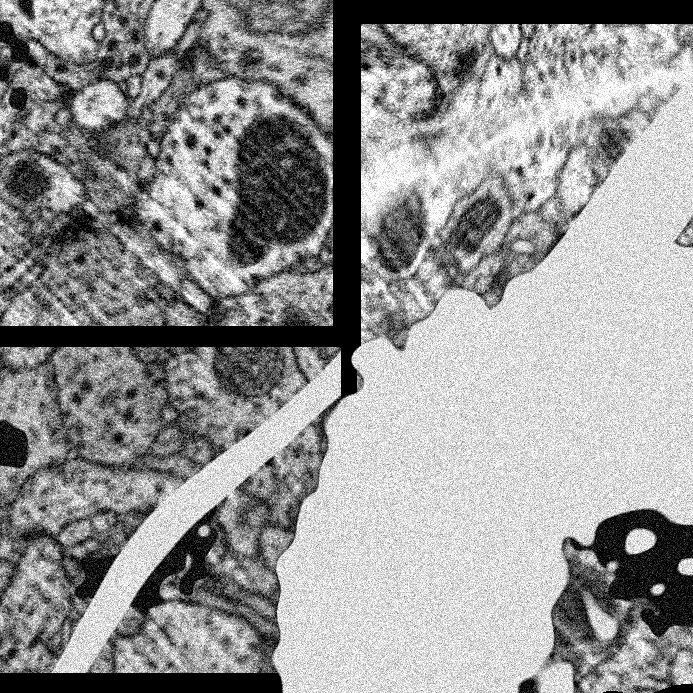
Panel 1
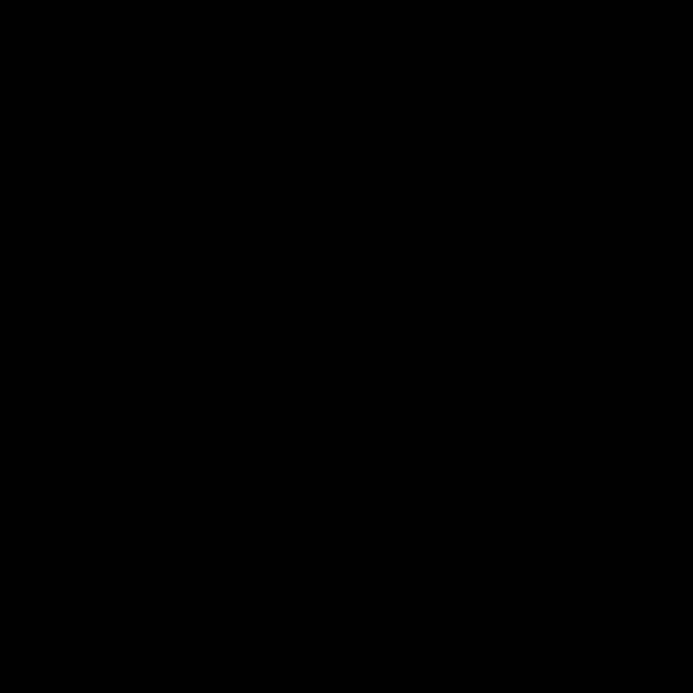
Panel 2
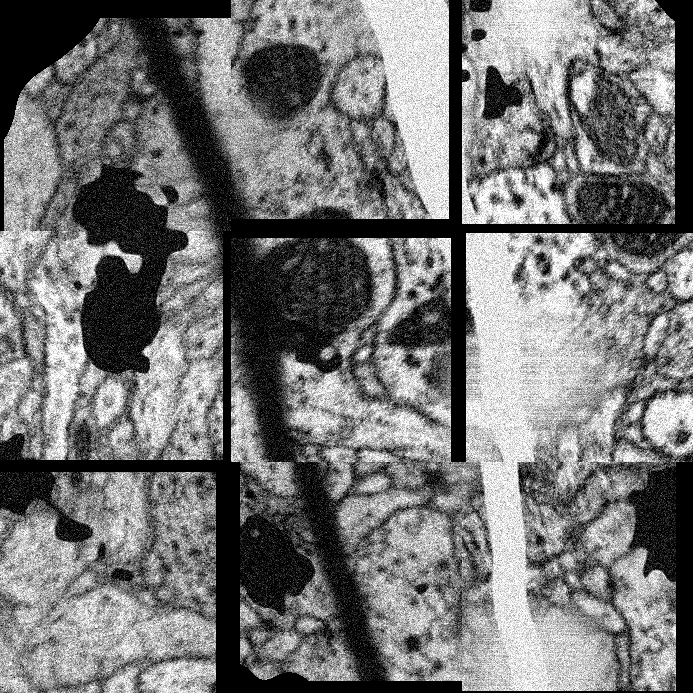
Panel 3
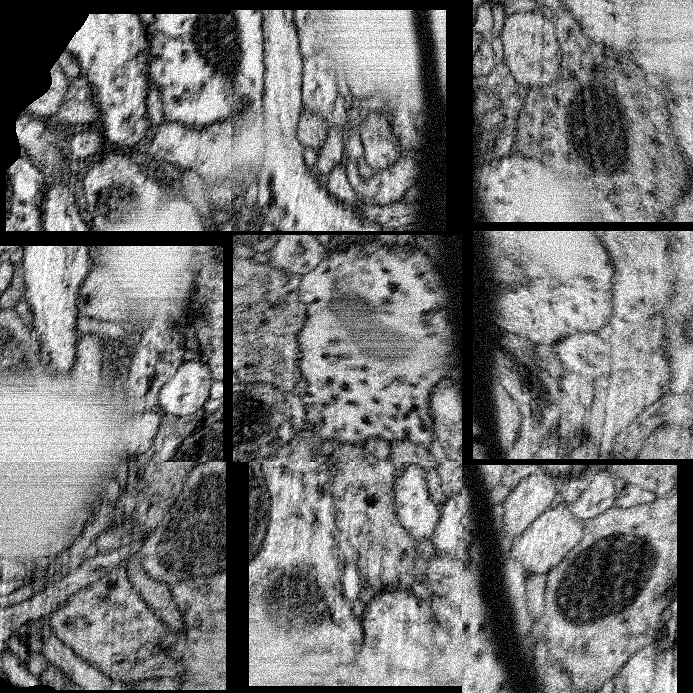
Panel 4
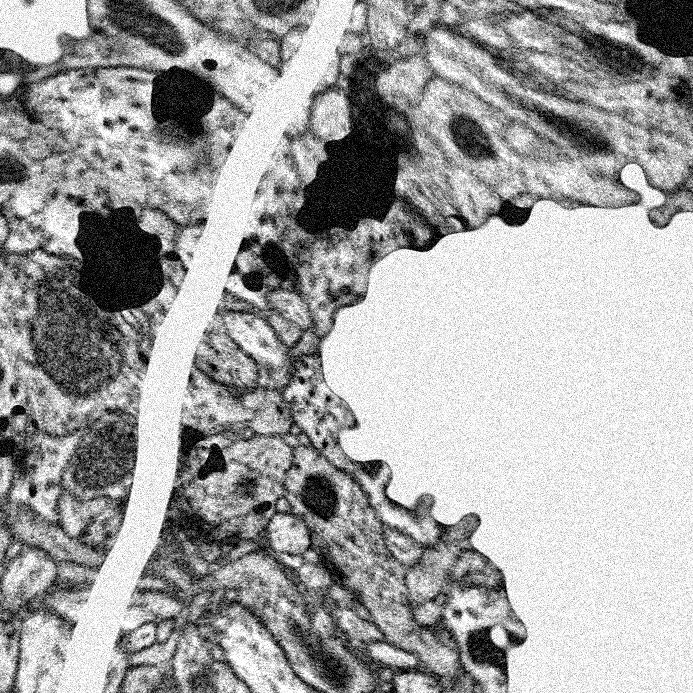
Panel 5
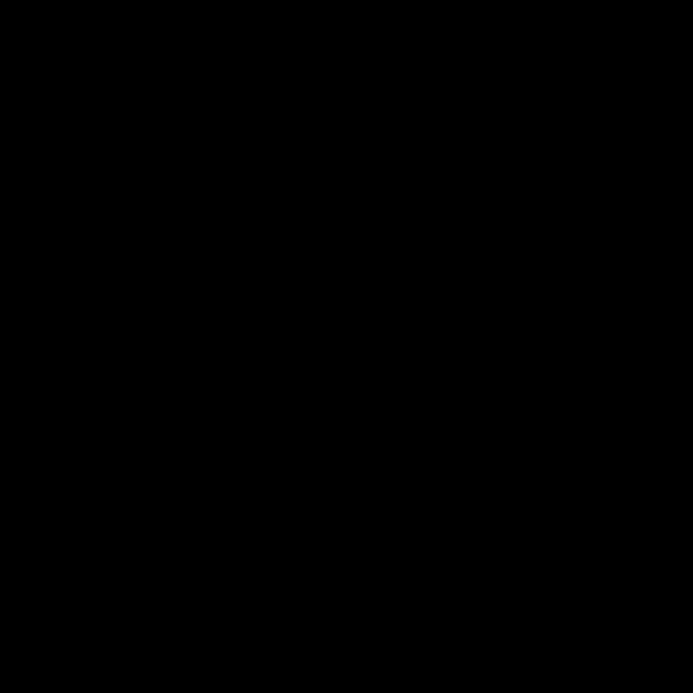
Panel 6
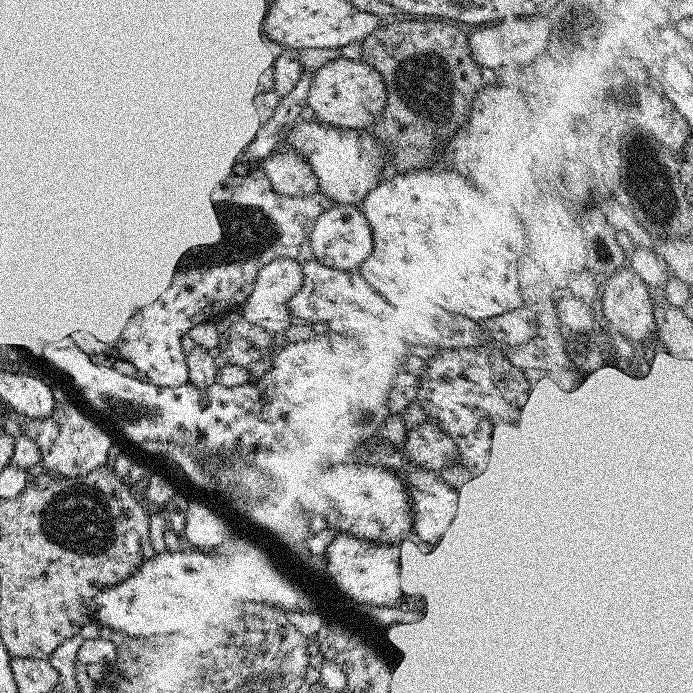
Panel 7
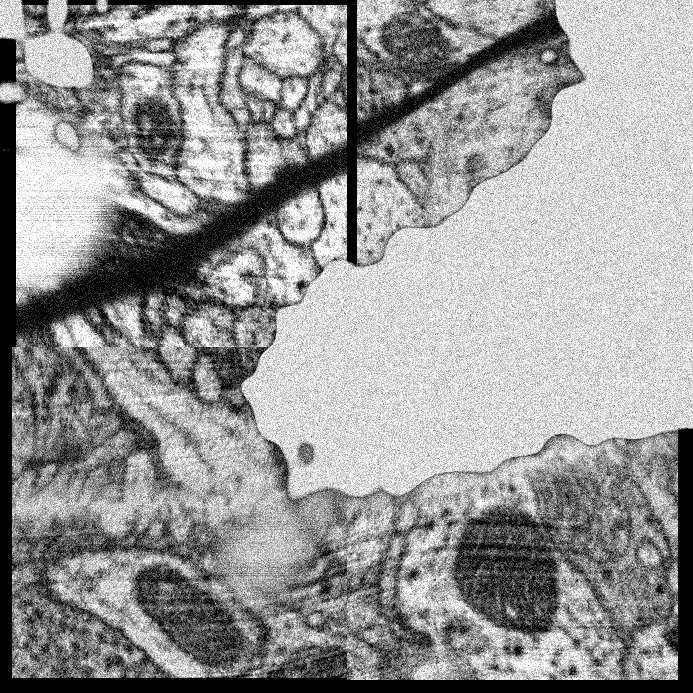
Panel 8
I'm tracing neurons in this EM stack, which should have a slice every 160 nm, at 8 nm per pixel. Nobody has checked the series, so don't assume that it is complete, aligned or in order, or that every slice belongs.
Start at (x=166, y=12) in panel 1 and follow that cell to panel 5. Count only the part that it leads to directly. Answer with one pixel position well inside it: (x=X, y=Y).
(x=421, y=692)

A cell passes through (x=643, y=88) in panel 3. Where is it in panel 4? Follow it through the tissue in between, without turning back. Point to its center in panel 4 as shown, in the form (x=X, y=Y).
(x=102, y=620)

